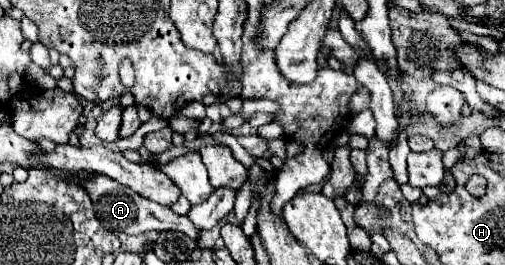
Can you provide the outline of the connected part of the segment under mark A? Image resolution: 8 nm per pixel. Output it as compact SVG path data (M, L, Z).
M93 173L95 179L91 179L91 183L87 183L87 193L93 201L93 211L97 215L97 219L101 221L103 227L107 227L109 231L117 231L117 233L127 233L127 235L141 235L141 233L149 233L149 231L183 231L185 235L189 235L191 239L199 239L199 231L195 229L195 225L191 225L191 221L185 215L177 215L173 213L169 207L163 207L151 199L145 199L141 195L137 195L135 191L131 191L125 185L119 185L115 179Z

